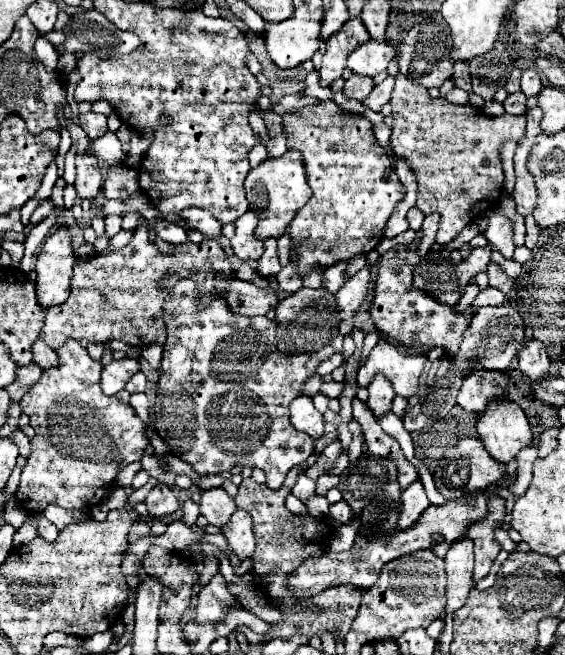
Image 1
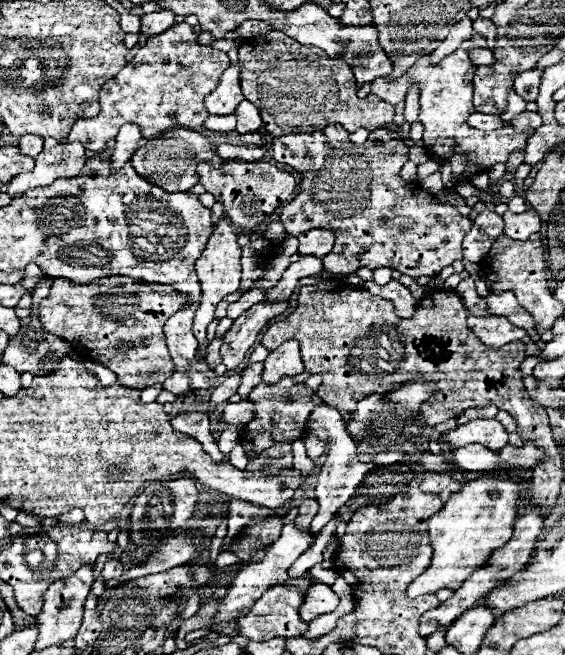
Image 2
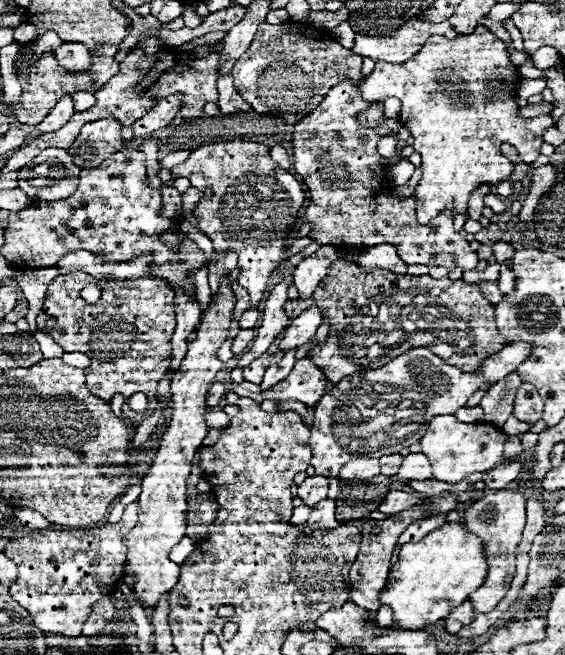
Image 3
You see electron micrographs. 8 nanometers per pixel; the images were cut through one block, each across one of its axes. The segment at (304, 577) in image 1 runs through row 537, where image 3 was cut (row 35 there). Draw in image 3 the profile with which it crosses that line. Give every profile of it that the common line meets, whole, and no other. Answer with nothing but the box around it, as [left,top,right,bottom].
[352,22,460,62]

